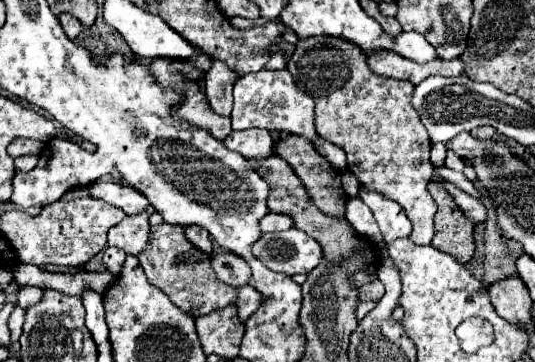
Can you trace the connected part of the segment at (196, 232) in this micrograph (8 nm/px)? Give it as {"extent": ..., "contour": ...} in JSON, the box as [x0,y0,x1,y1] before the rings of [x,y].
{"extent":[185,227,211,253],"contour":[[[185,227],[185,235],[195,247],[199,247],[205,253],[211,253],[211,235],[205,233],[205,229],[201,229],[201,227]]]}

